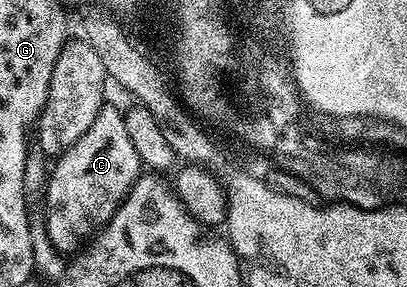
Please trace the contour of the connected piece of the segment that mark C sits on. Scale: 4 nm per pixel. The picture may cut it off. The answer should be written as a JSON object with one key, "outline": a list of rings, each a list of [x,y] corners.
{"outline":[[[110,103],[103,104],[101,111],[92,119],[92,127],[68,147],[62,156],[53,162],[49,181],[44,192],[46,213],[44,213],[48,239],[62,255],[74,255],[83,248],[87,239],[93,238],[110,222],[112,215],[122,206],[122,201],[143,172],[140,155],[132,145],[132,138],[125,126],[125,112]]]}

